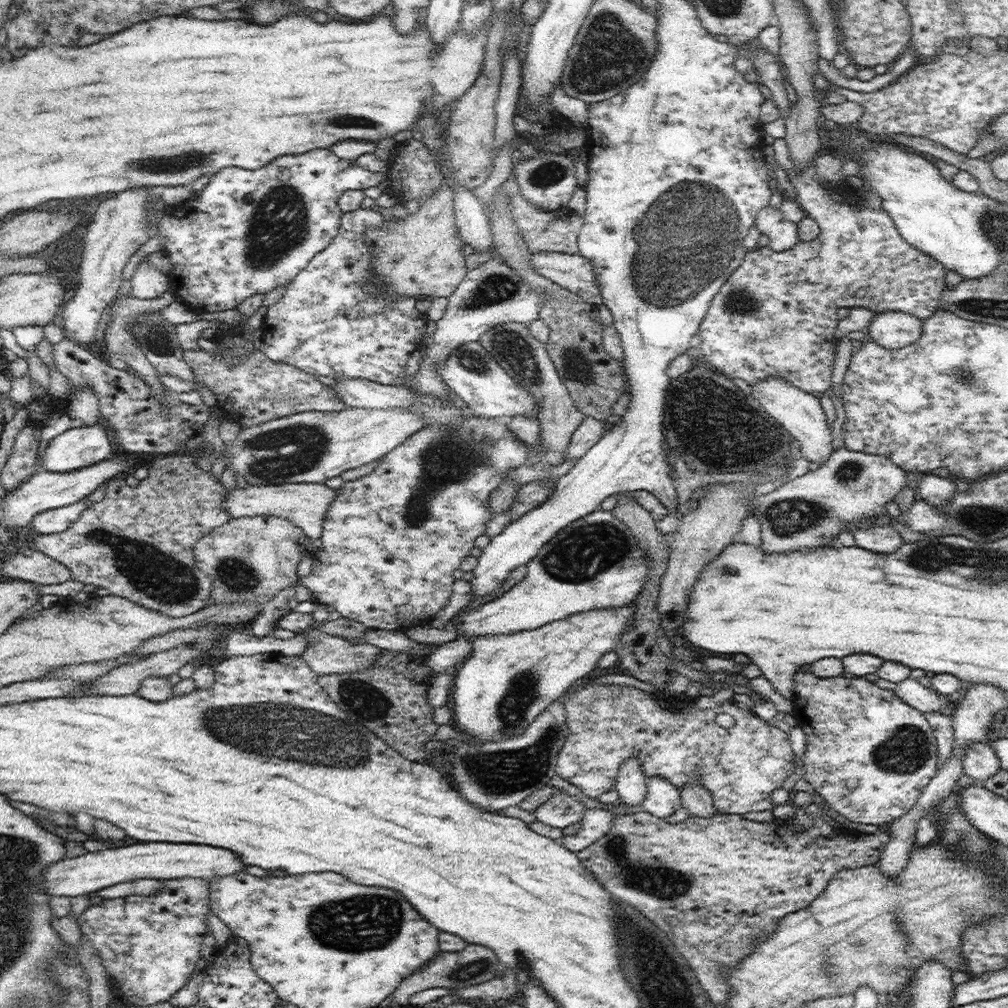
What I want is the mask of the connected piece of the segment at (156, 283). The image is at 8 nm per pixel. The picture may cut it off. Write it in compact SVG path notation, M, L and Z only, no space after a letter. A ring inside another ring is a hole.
M144 258L139 262L138 269L130 279L132 291L136 298L158 298L169 289L169 276L163 275L150 261Z

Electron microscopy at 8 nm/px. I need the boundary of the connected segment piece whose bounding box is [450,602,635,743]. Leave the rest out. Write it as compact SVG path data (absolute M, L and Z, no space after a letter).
M635 602L613 610L589 610L578 612L565 618L545 624L540 628L522 630L512 634L487 634L472 639L471 654L455 670L452 693L452 725L459 731L470 734L470 741L476 743L502 742L510 736L518 736L532 721L549 711L553 702L569 692L570 686L579 678L592 672L598 660L611 650L615 650L619 638L633 623Z

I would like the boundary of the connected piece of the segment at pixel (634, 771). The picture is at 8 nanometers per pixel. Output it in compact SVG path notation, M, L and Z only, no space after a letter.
M638 757L626 759L619 768L615 782L615 789L619 794L618 802L628 806L642 804L646 794L647 777Z

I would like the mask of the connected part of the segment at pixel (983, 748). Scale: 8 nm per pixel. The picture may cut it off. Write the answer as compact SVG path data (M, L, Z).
M986 741L973 742L965 748L962 766L964 774L979 783L1001 771L998 756Z

